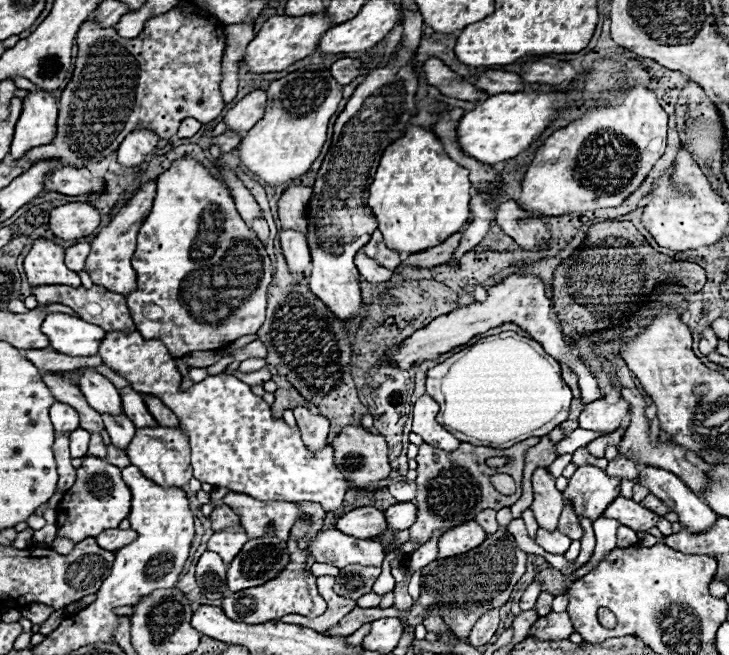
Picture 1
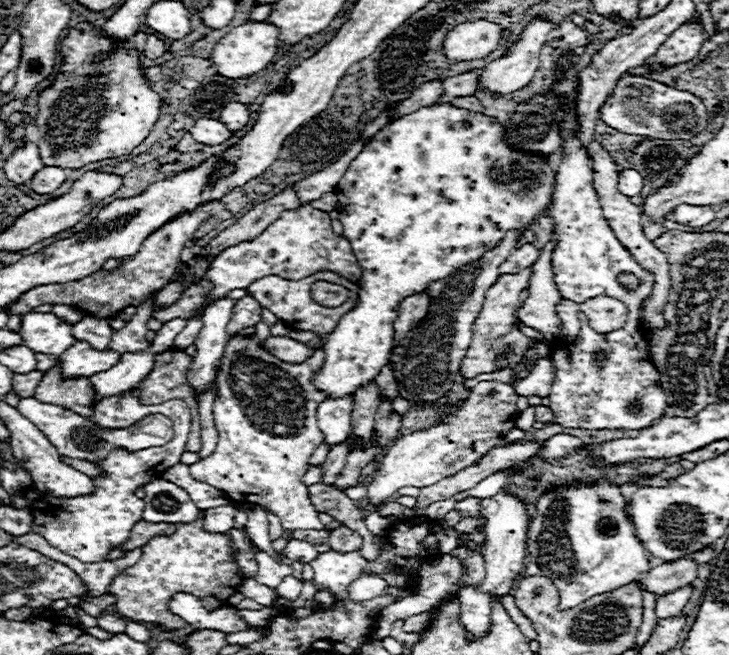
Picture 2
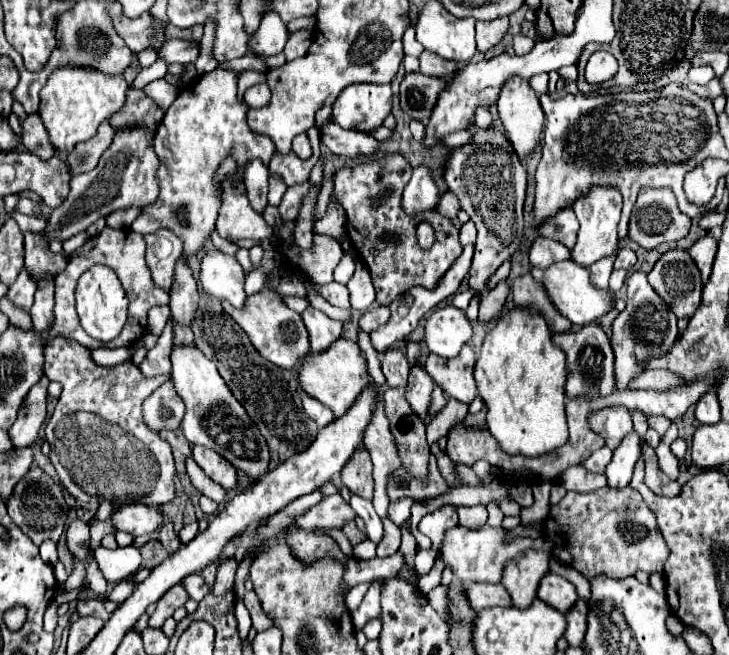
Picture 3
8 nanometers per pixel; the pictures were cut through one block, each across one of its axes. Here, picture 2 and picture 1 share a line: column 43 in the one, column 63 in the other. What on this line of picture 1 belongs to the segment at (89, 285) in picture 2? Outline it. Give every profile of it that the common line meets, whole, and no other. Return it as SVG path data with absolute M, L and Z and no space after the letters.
M36 286L36 288L32 288L32 294L38 298L40 304L64 304L64 306L70 306L80 318L104 328L106 332L108 330L132 332L136 328L134 322L132 322L130 310L126 306L126 298L122 294L108 292L102 286L92 286L90 290L86 290L86 288L70 288L70 286Z

